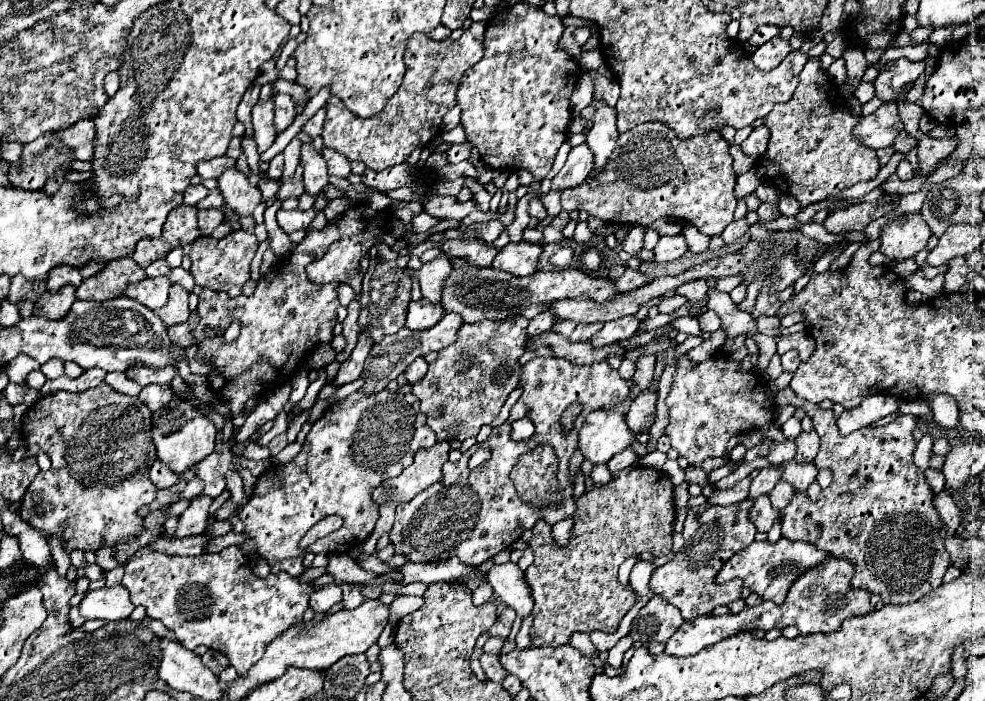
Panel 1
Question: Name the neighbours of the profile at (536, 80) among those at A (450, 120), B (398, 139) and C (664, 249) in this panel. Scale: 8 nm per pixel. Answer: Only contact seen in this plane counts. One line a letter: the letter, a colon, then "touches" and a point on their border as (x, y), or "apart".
A: touches (460, 112)
B: touches (473, 64)
C: apart

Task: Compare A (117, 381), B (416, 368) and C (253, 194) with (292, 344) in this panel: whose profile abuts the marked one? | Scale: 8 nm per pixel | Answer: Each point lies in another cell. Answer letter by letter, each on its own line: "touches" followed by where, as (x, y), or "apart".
A: apart
B: apart
C: apart

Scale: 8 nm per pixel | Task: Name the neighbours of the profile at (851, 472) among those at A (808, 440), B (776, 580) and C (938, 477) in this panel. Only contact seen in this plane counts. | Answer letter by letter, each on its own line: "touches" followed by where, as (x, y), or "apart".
A: touches (819, 444)
B: touches (807, 542)
C: touches (929, 484)

